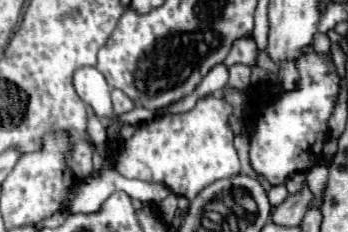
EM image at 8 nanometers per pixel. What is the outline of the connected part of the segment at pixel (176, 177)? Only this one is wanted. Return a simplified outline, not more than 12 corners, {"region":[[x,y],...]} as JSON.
{"region":[[219,96],[141,124],[115,170],[193,200],[241,170]]}

